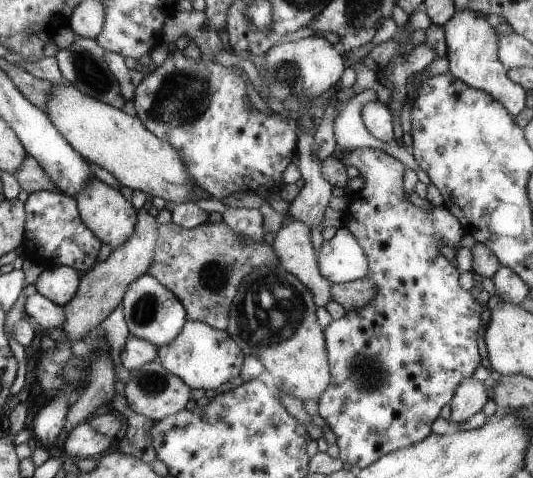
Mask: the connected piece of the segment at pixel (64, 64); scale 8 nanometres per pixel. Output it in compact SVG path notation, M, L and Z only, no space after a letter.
M75 36L69 47L57 51L55 59L57 59L62 76L69 85L78 87L79 91L82 91L85 95L90 95L93 99L100 99L103 103L122 108L126 99L121 95L119 82L111 73L107 61L105 61L105 52L106 50L97 43L97 40Z

